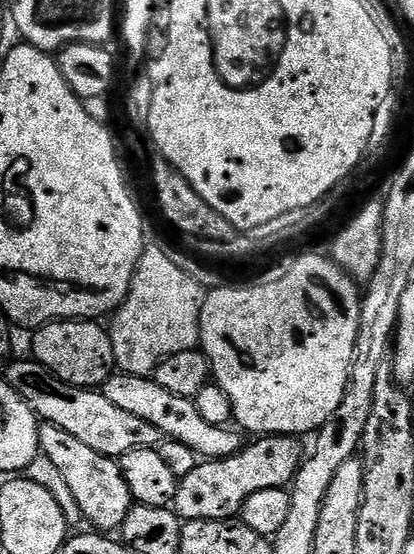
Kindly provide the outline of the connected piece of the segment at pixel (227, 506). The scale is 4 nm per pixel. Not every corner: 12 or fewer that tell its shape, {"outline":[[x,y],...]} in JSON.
{"outline":[[293,435],[247,442],[178,481],[183,521],[233,520],[260,489],[289,488]]}

